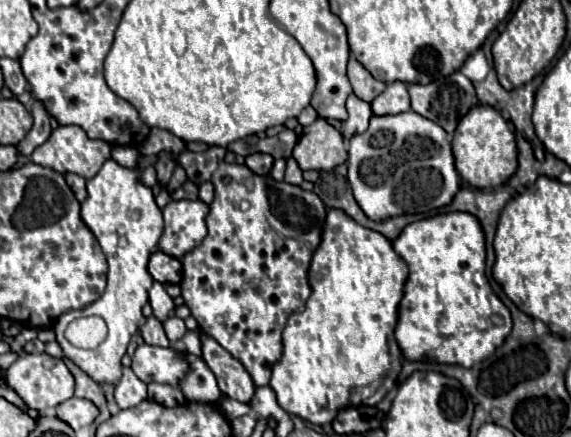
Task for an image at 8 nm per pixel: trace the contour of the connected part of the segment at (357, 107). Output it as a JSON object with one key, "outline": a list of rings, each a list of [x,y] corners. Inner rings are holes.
{"outline":[[[351,93],[347,99],[347,111],[349,111],[349,119],[343,123],[343,135],[351,137],[355,133],[363,133],[373,115],[371,105],[365,103],[363,99],[357,99],[357,95]]]}

